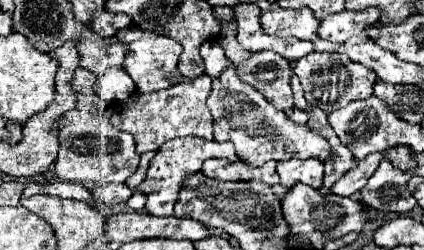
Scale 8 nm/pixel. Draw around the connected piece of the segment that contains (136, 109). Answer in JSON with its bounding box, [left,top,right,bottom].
[114,74,212,154]

